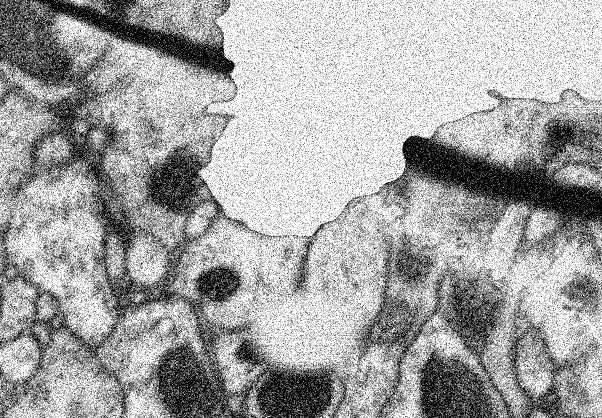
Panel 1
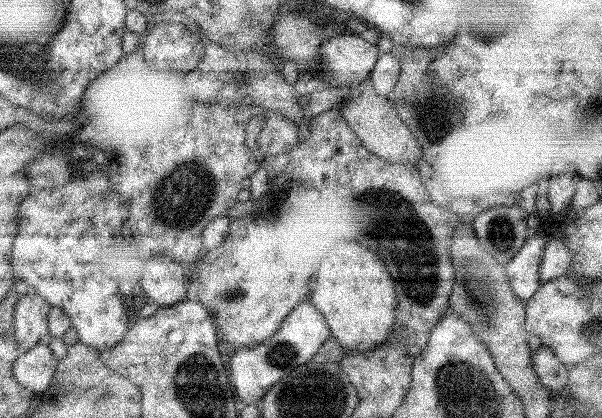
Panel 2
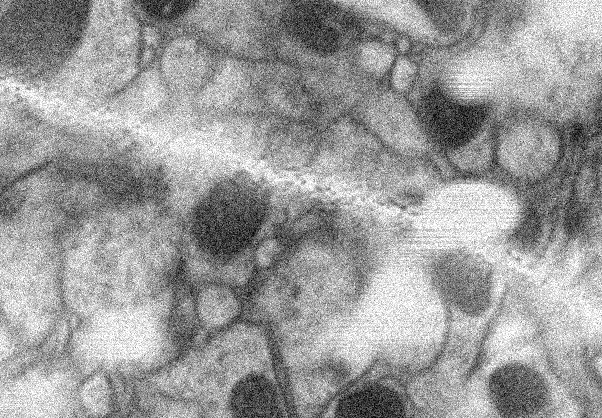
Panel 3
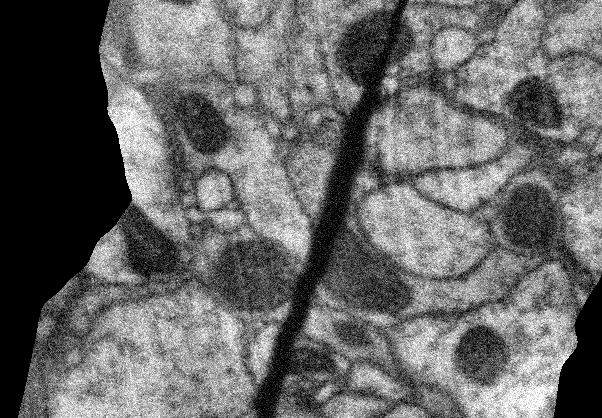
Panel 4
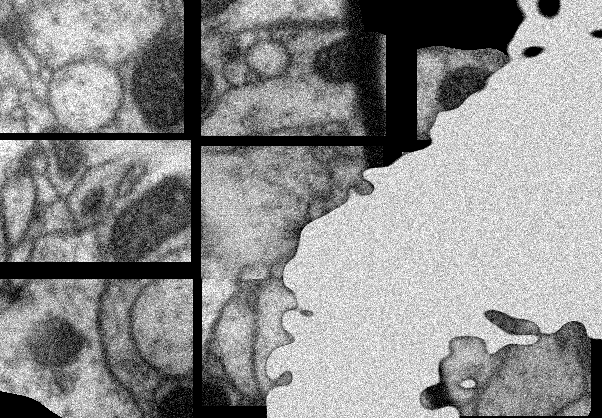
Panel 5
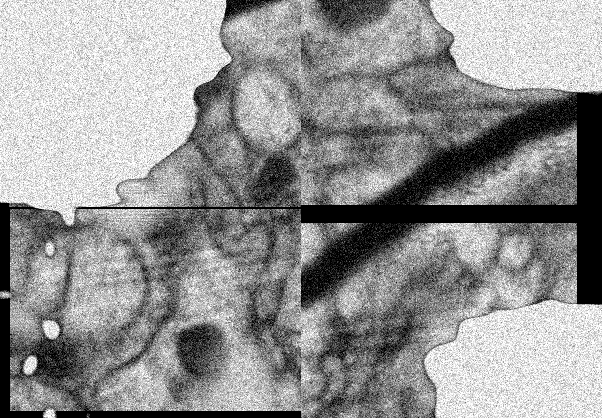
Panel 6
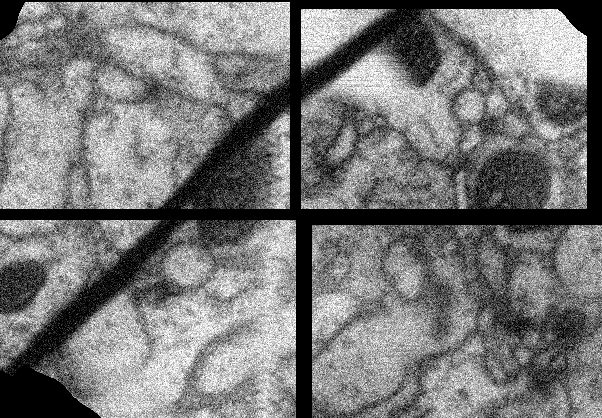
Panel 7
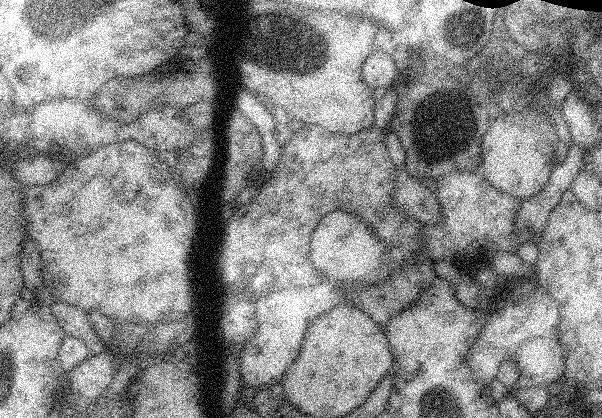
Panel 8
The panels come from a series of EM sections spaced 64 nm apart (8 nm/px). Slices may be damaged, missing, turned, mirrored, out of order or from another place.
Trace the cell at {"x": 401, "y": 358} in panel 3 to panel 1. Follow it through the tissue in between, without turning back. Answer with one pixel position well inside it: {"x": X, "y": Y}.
{"x": 347, "y": 271}

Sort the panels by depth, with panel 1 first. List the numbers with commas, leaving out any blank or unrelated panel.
1, 2, 3, 4, 5, 6, 7, 8

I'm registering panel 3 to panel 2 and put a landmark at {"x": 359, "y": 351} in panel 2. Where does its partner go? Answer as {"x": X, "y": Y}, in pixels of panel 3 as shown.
{"x": 414, "y": 363}

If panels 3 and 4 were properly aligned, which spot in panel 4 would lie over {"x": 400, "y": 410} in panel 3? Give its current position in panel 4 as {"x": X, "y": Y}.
{"x": 524, "y": 246}

